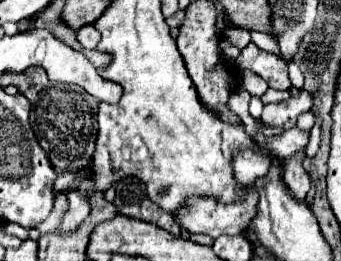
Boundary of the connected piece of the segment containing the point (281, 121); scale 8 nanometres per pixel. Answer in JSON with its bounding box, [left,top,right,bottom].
[260,92,312,132]

